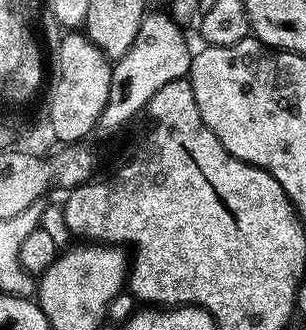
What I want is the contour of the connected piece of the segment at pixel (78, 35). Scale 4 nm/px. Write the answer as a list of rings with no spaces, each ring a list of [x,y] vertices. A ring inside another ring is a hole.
[[[71,30],[64,36],[55,52],[55,65],[49,68],[51,93],[47,96],[46,123],[56,134],[56,141],[71,146],[86,141],[83,139],[96,131],[109,98],[113,64],[82,31]]]

